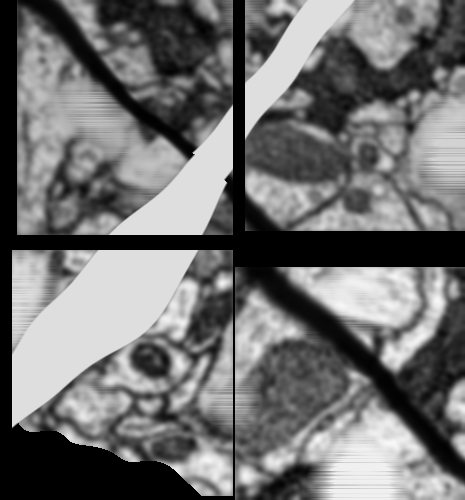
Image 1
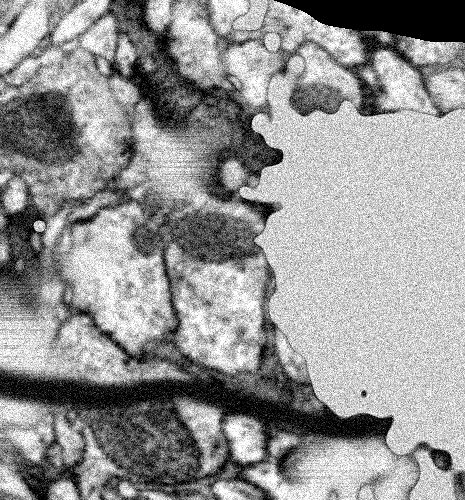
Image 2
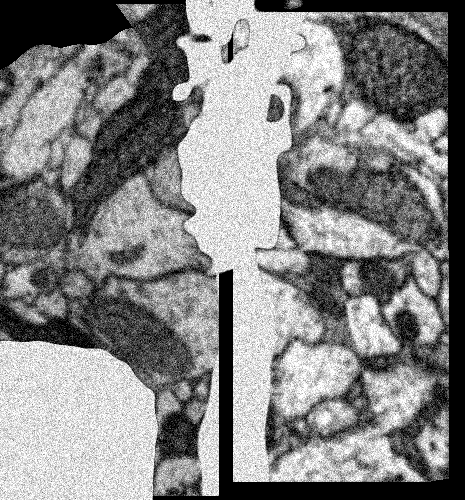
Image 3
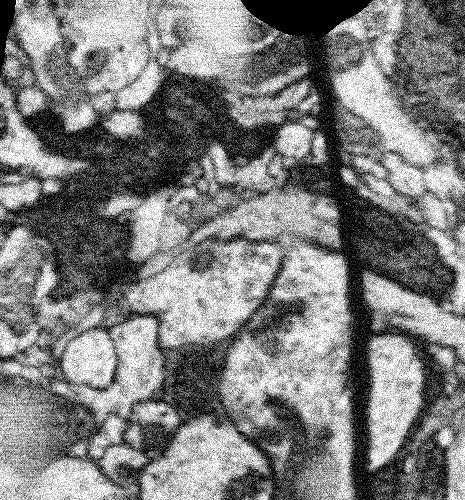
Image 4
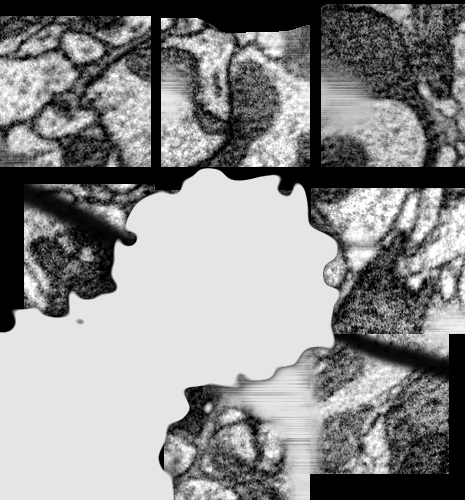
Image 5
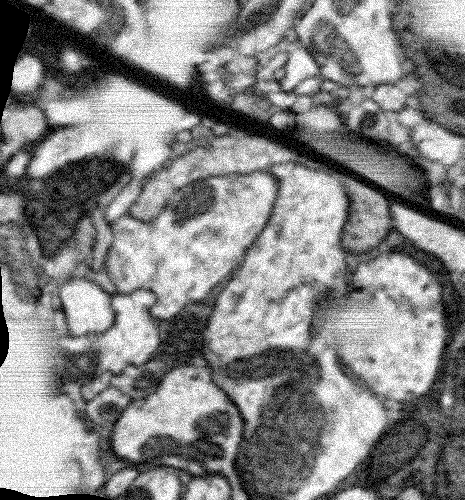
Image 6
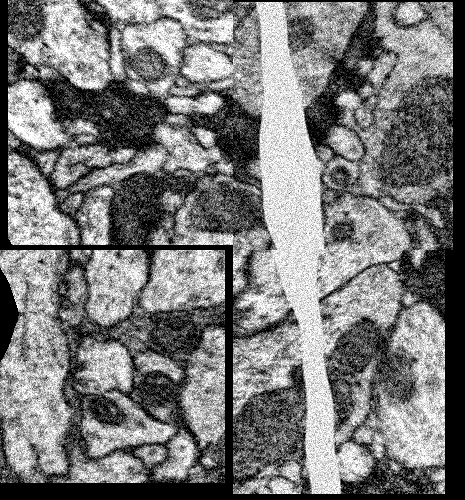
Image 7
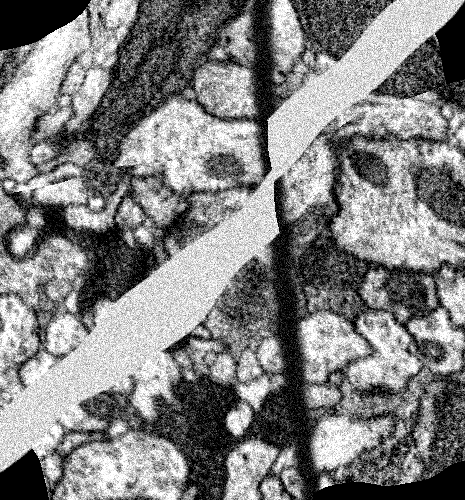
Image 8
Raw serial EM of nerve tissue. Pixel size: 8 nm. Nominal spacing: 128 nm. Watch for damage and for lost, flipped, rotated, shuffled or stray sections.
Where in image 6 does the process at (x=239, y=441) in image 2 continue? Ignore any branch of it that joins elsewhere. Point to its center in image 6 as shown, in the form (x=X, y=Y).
(x=119, y=483)

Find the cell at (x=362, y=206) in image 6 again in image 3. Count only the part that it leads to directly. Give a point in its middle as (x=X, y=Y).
(x=357, y=227)

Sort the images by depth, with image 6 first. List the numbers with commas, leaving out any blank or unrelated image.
6, 4, 5, 8, 3, 7, 1, 2

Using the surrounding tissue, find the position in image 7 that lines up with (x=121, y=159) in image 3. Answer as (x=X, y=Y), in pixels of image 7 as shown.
(x=423, y=244)

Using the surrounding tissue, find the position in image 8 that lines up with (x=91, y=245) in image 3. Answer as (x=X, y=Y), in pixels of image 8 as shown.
(x=126, y=152)

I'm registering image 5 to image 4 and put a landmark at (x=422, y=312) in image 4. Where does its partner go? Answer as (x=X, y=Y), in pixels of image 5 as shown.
(x=379, y=279)

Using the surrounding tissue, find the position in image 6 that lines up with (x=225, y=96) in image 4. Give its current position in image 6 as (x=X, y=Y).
(x=223, y=81)

